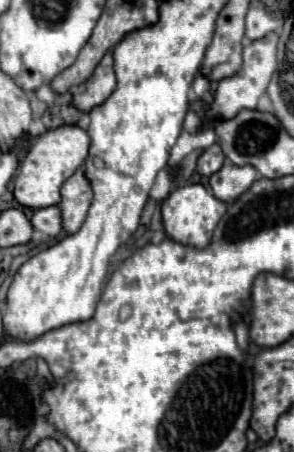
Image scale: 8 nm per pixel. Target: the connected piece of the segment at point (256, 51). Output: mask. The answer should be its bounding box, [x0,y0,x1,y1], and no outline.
[204,33,278,125]

